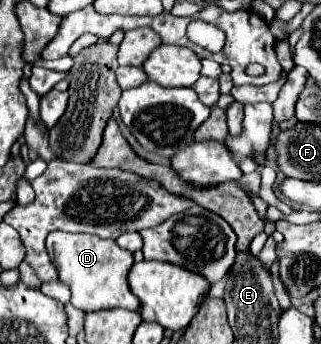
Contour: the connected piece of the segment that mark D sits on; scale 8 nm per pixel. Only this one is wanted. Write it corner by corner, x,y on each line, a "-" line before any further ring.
52,231
46,237
46,245
48,249
54,251
54,265
58,269
58,279
70,287
74,307
82,311
100,311
112,307
138,311
138,299
130,293
126,281
134,259
132,253
120,249
116,241
100,239
96,235

